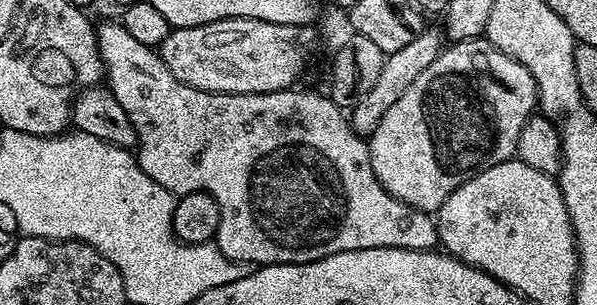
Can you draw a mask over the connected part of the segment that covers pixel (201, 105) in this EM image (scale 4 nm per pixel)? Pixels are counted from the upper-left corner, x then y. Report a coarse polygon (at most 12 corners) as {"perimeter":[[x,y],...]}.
{"perimeter":[[96,31],[135,157],[229,261],[432,250],[324,93],[183,84]]}

